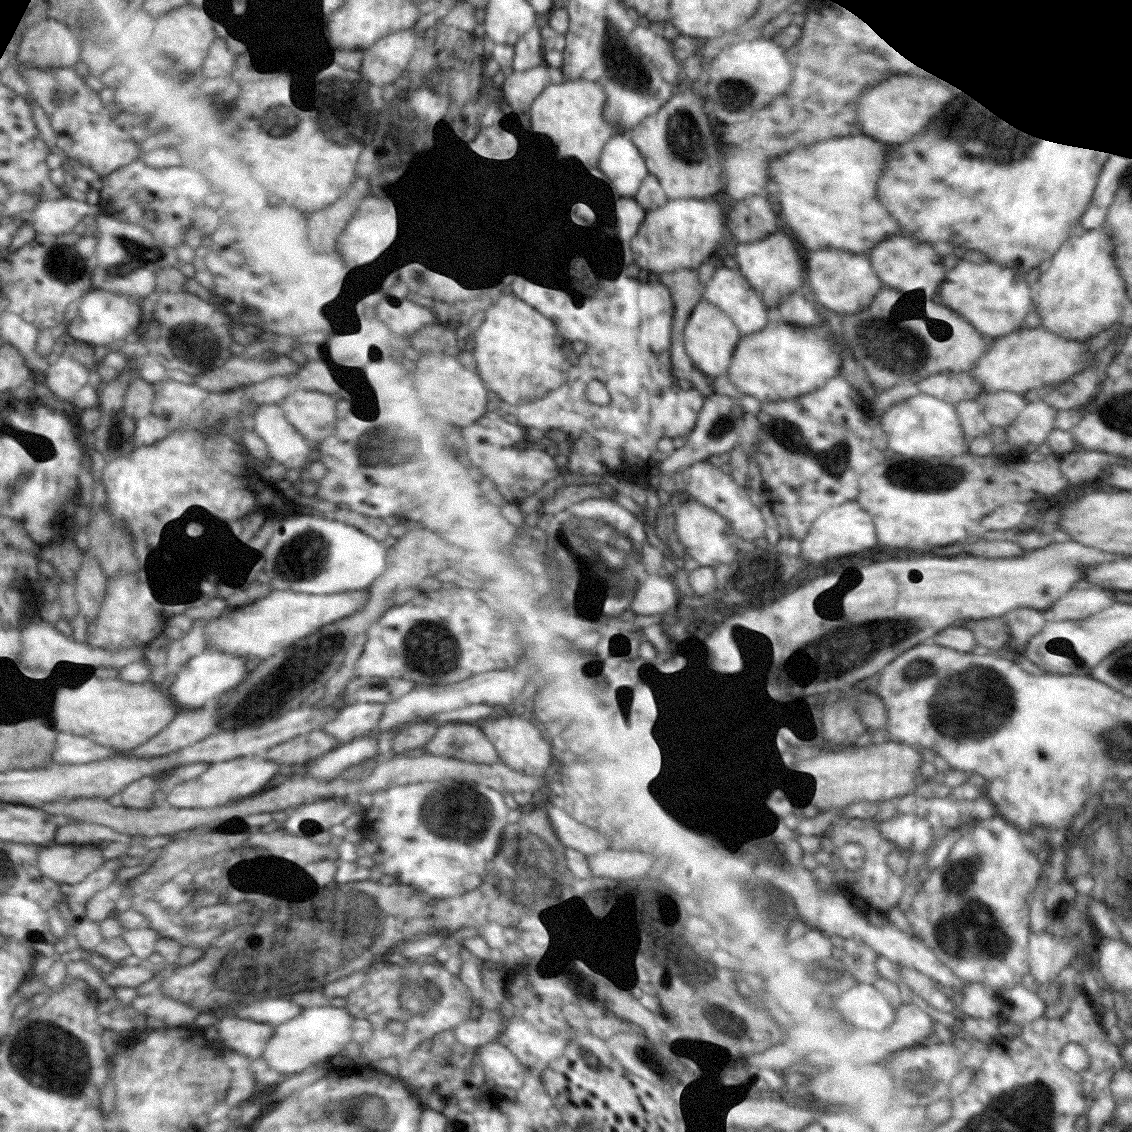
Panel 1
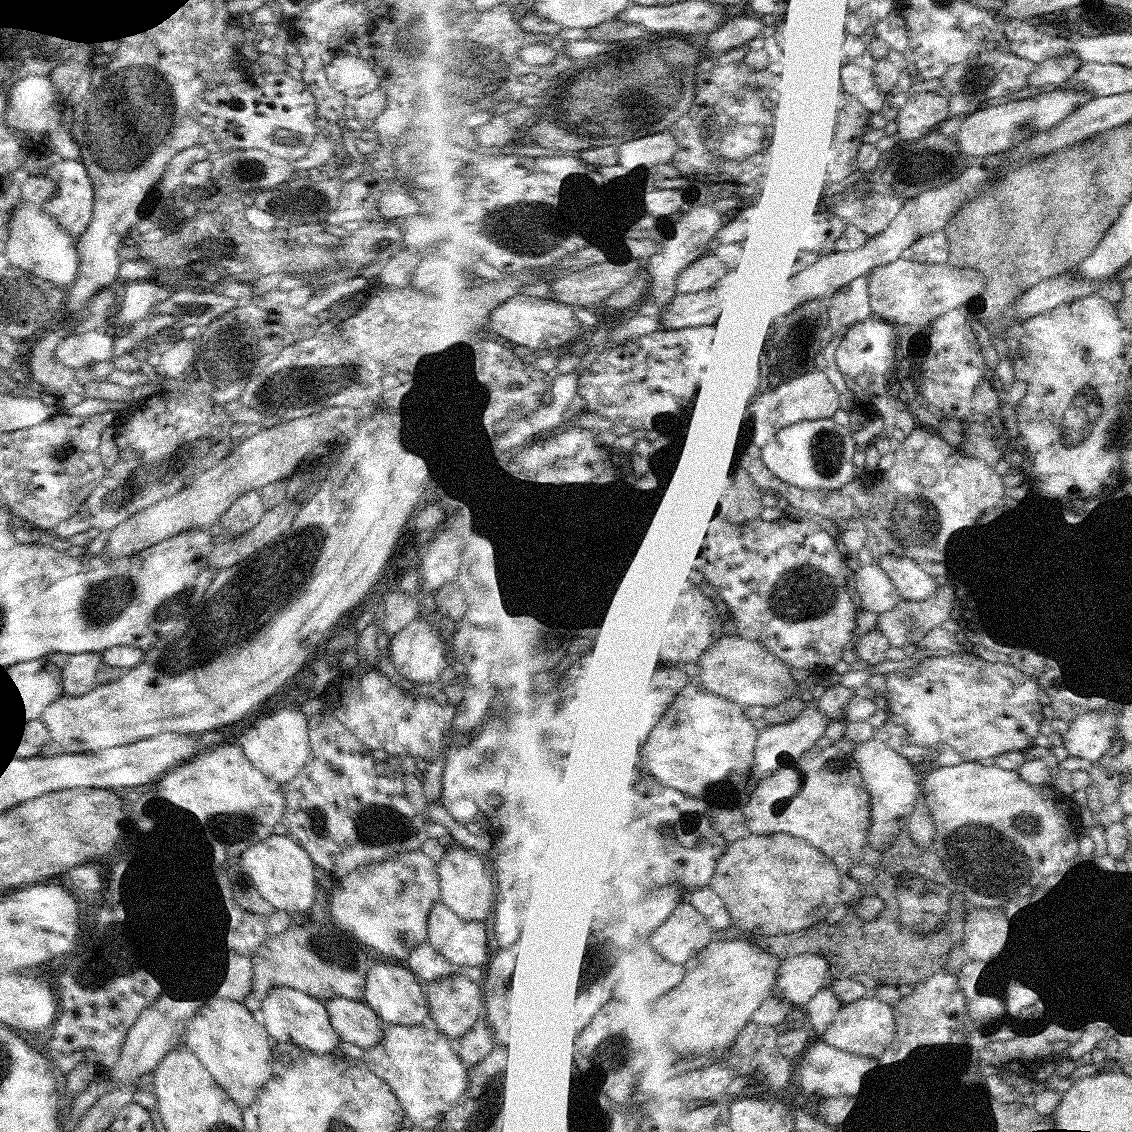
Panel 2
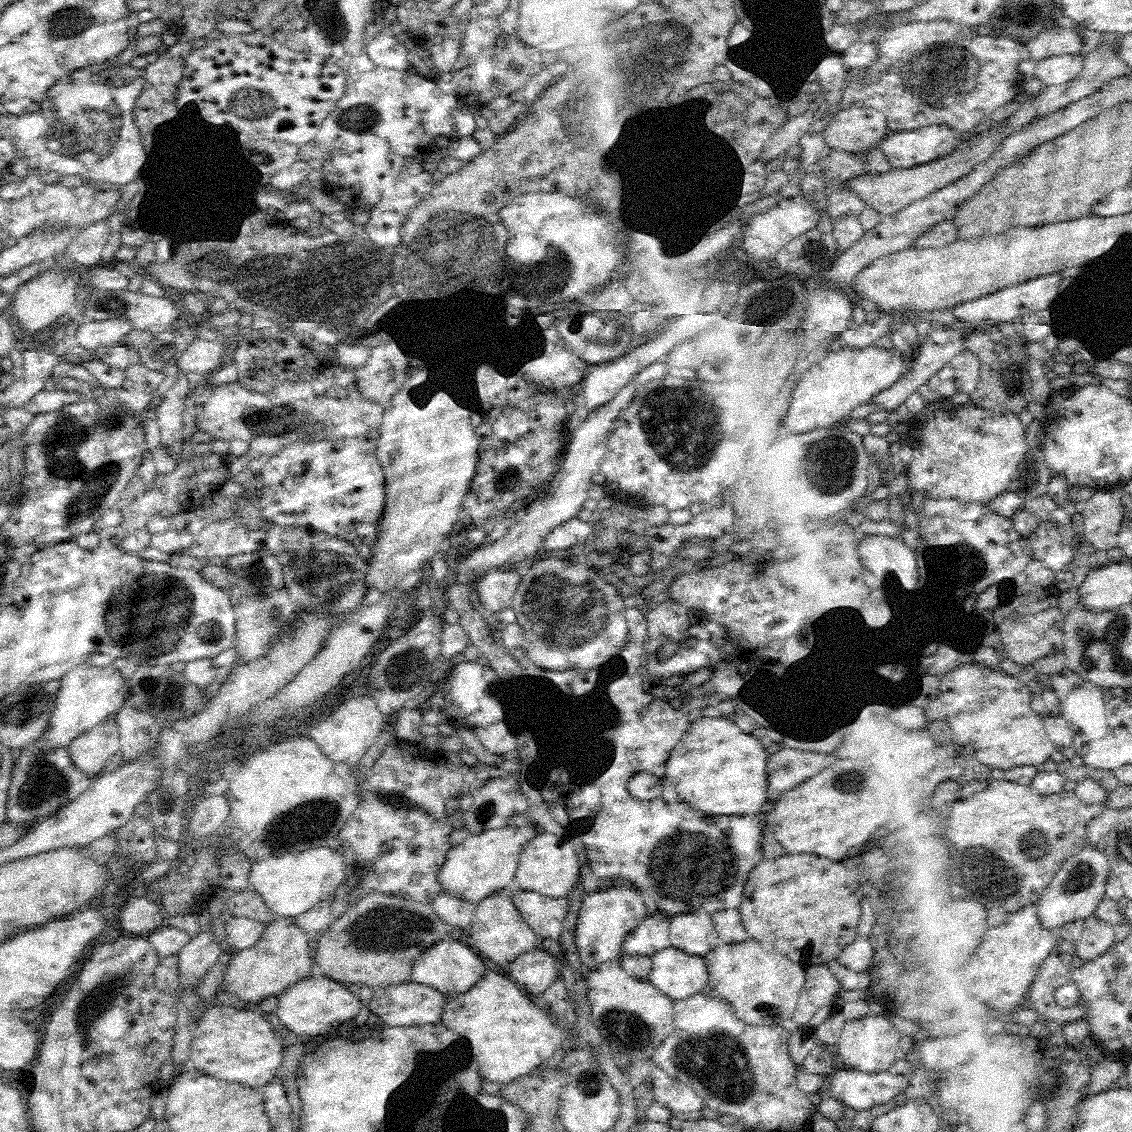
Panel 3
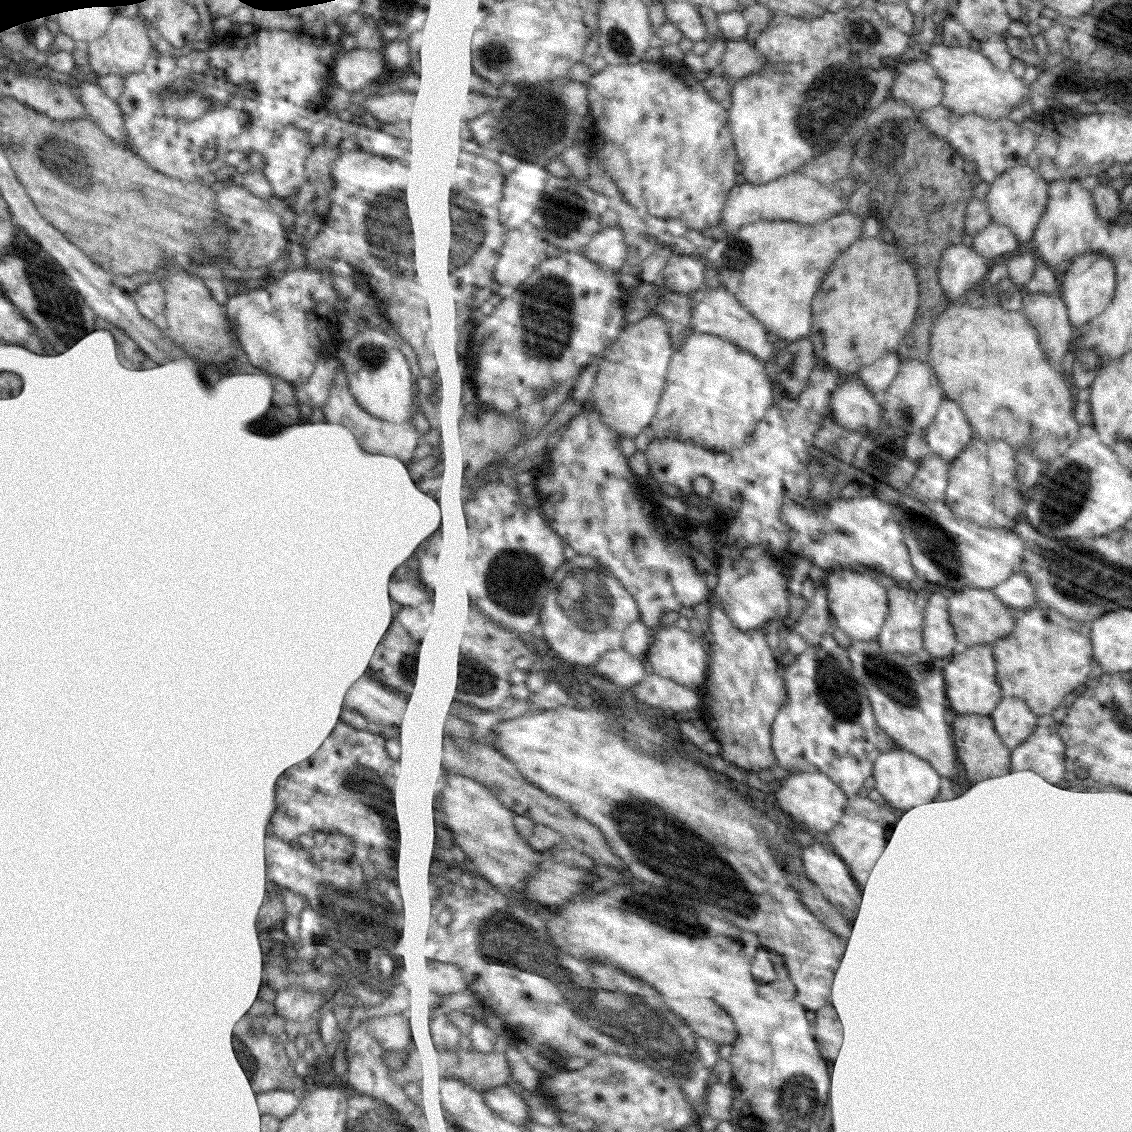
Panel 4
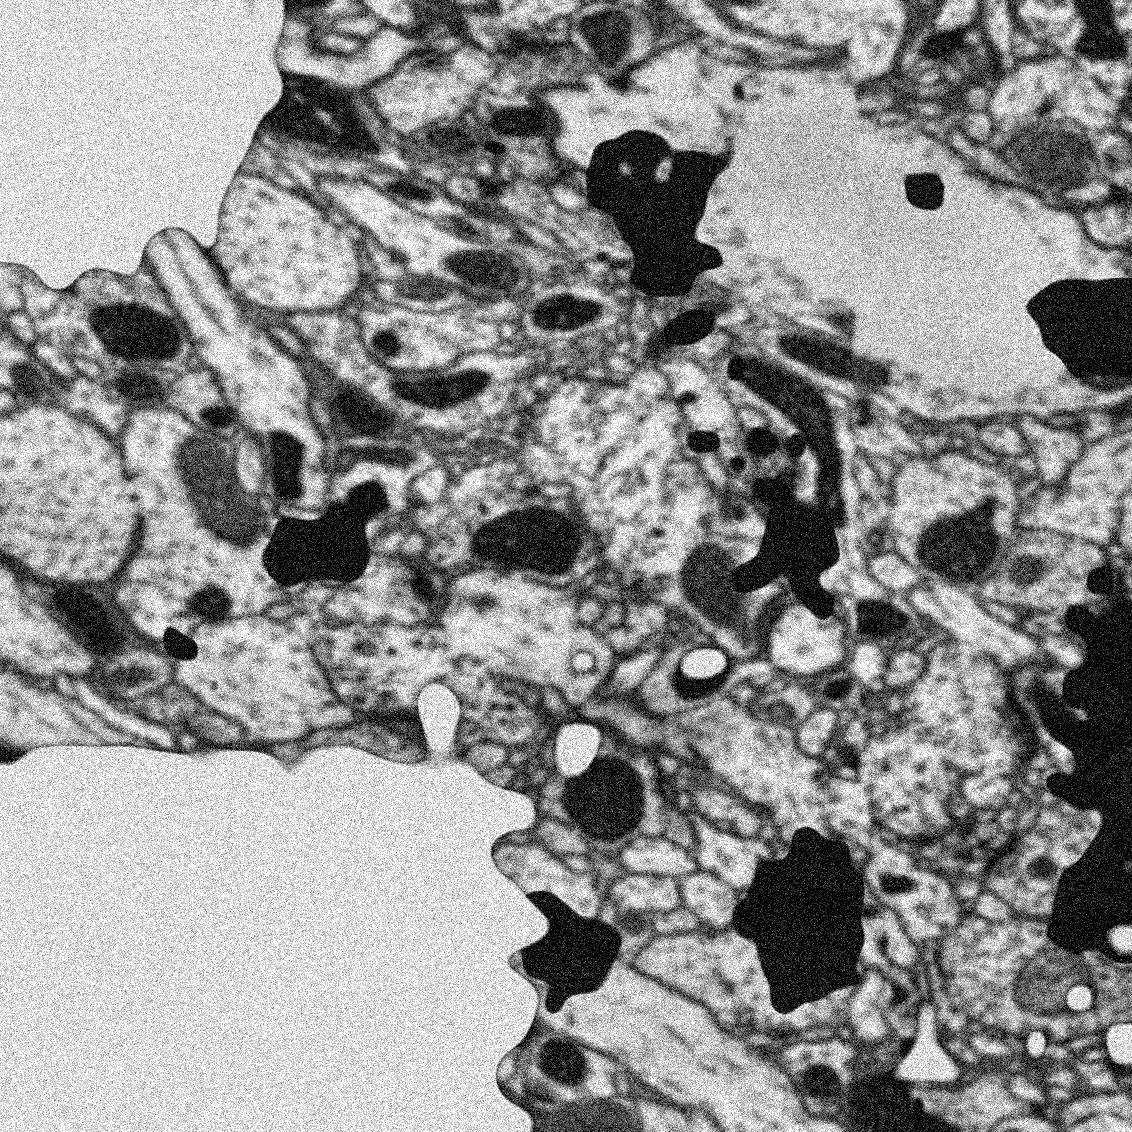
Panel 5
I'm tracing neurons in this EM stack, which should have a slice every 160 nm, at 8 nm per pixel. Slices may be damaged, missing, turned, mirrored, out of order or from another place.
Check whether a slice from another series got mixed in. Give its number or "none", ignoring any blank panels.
5

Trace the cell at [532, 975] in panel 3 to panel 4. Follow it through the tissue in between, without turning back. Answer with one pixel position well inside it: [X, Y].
[1017, 591]

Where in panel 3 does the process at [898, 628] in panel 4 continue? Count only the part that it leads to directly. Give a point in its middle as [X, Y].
[544, 915]

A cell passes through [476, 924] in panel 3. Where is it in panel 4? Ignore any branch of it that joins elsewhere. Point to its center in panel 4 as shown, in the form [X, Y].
[978, 617]

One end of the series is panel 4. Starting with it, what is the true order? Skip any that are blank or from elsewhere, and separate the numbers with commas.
4, 2, 1, 3

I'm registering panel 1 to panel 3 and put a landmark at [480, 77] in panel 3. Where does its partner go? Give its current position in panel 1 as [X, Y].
[433, 1002]

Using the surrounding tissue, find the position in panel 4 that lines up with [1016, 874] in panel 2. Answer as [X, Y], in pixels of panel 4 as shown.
[844, 67]

